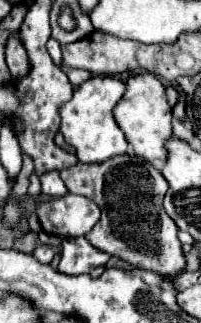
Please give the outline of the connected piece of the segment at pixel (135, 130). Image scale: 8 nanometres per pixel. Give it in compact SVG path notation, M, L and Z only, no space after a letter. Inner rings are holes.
M143 72L143 74L135 74L127 80L127 92L115 108L115 120L117 120L119 128L125 132L127 142L133 146L137 156L141 156L149 162L167 160L165 144L173 138L171 108L169 108L167 96L165 96L165 86L157 76Z

